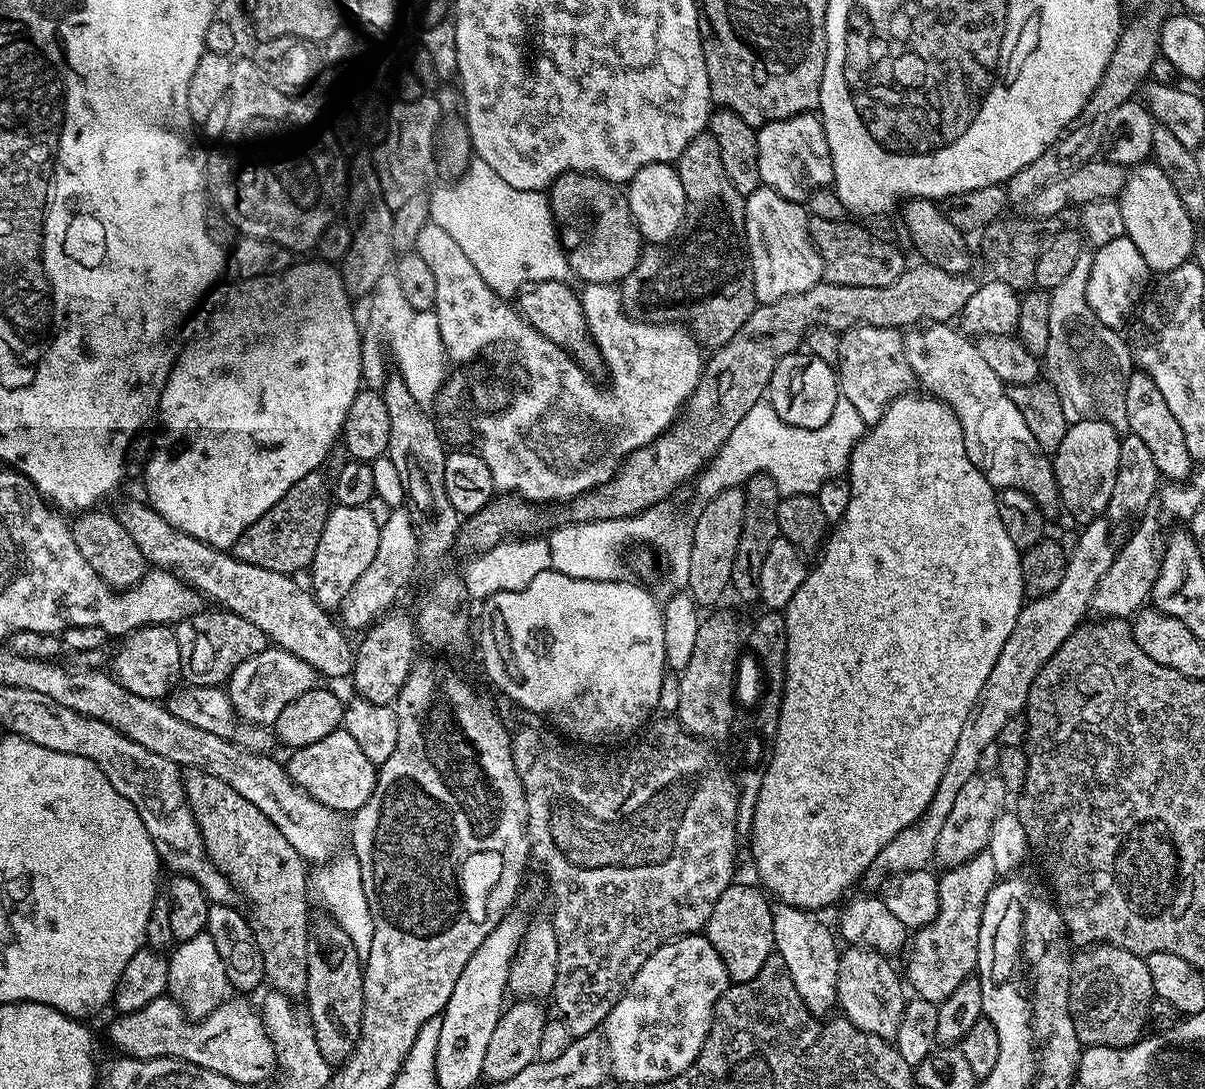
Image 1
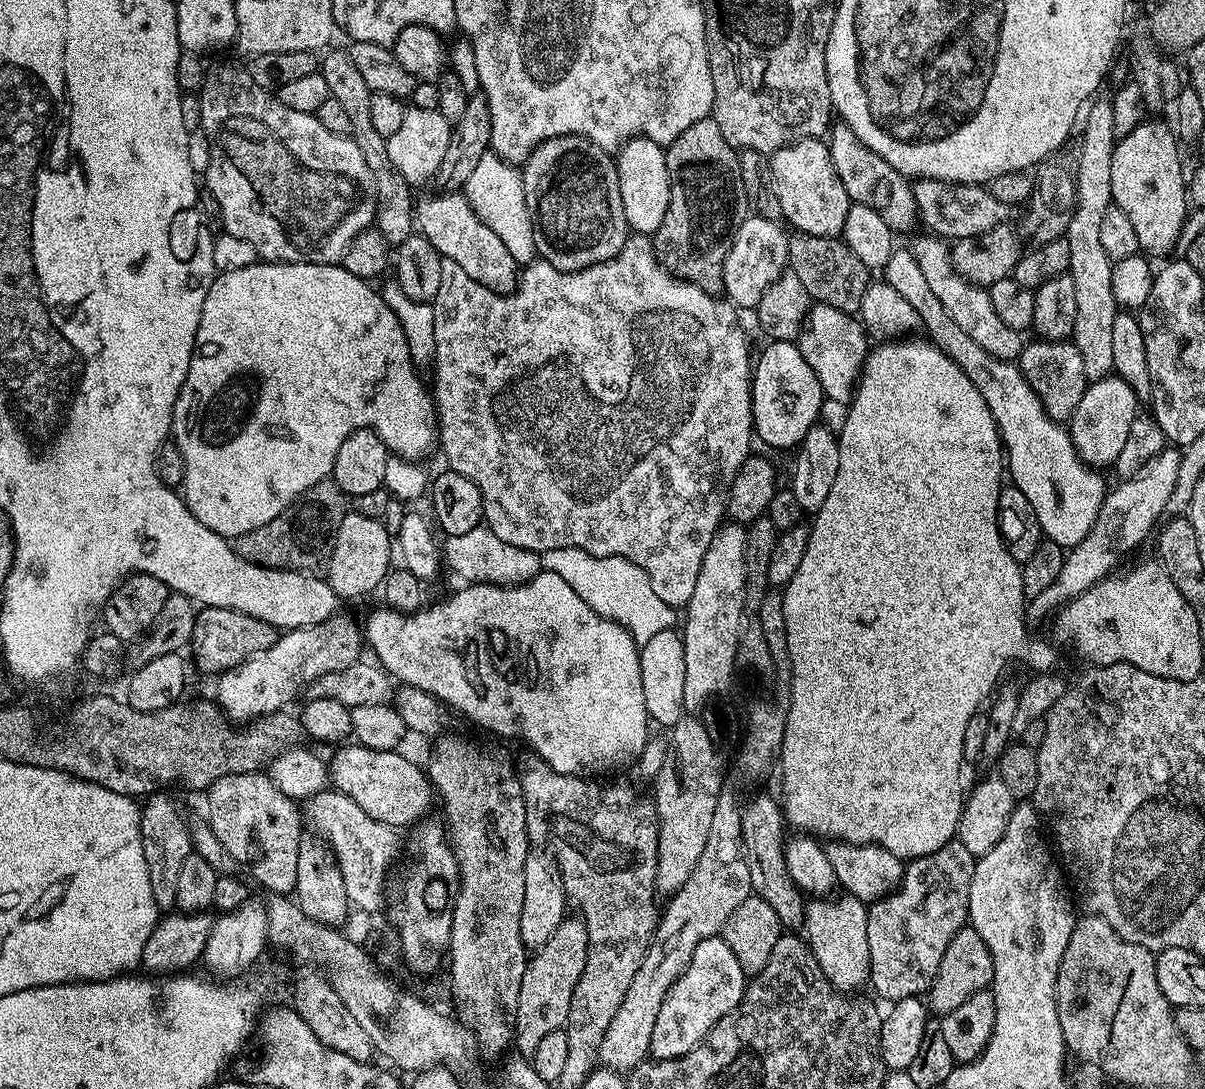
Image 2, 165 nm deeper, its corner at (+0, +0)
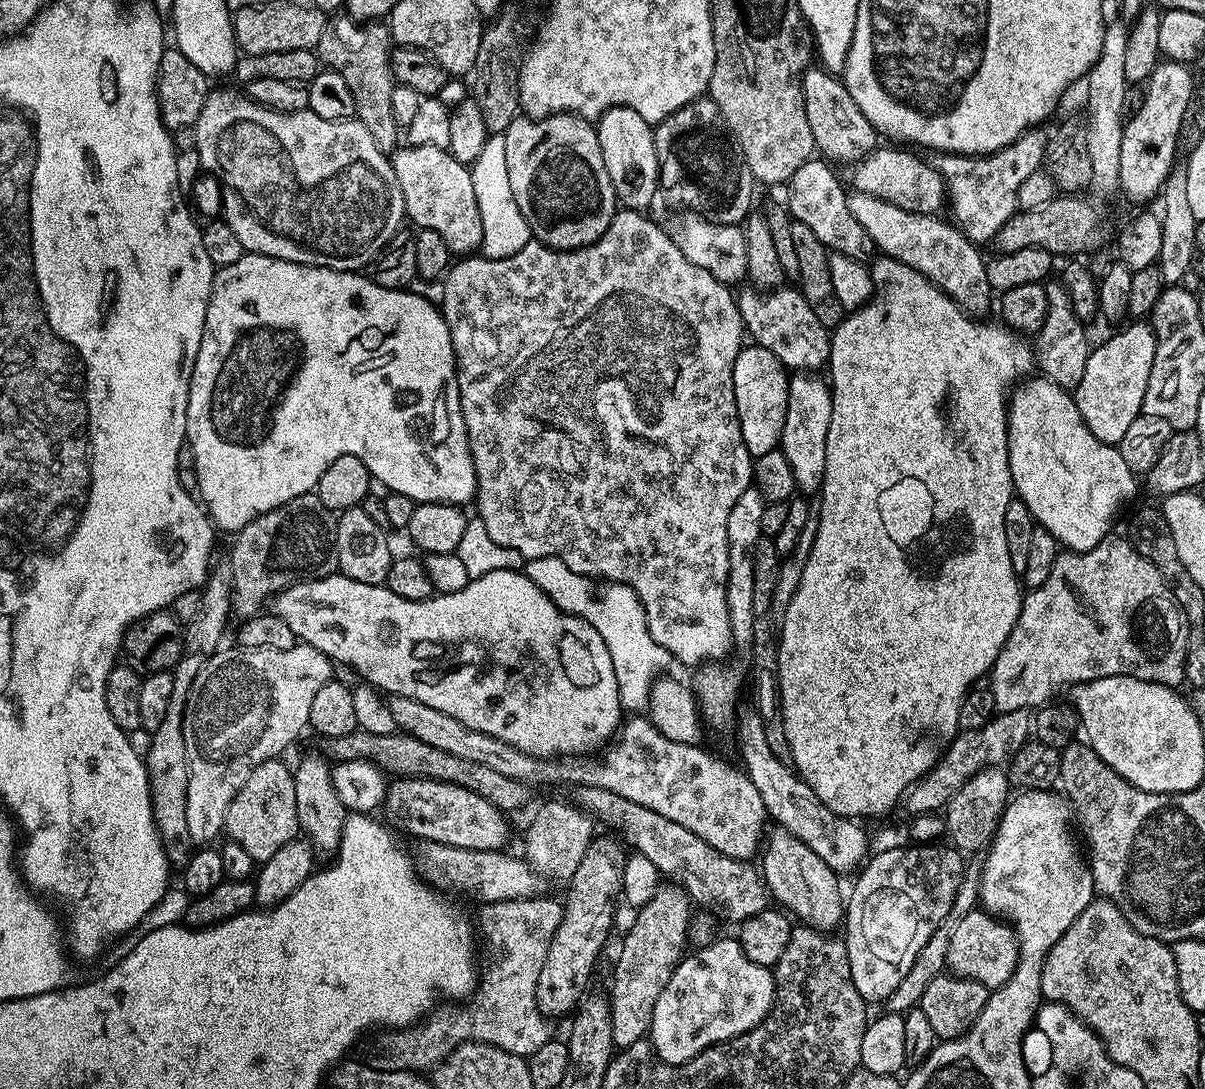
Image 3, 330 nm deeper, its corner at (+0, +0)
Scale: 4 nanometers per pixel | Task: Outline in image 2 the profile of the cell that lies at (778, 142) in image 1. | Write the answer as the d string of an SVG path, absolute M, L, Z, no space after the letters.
M823 139L796 140L771 153L772 186L782 202L782 217L789 220L797 232L839 237L844 231L846 214L850 203L846 186L834 170L830 150Z

